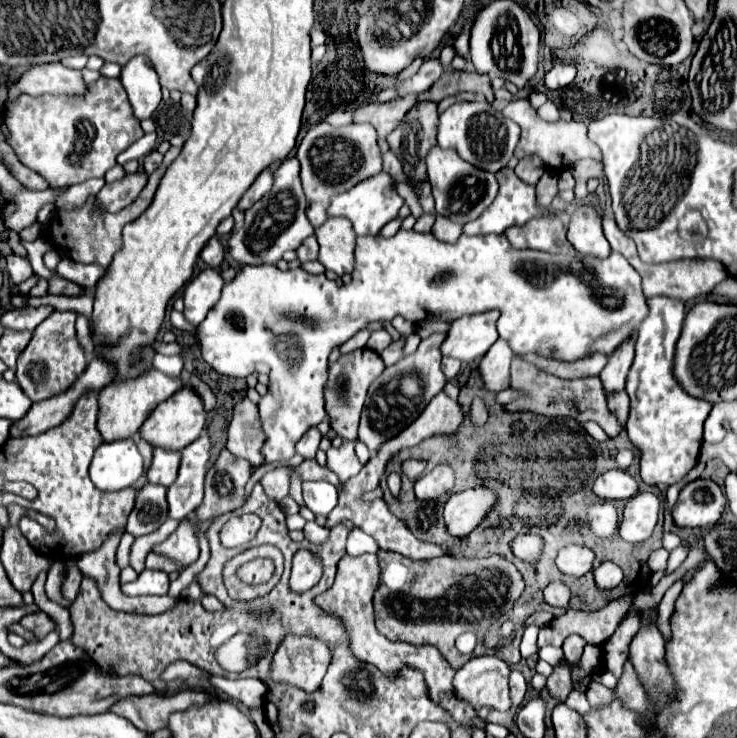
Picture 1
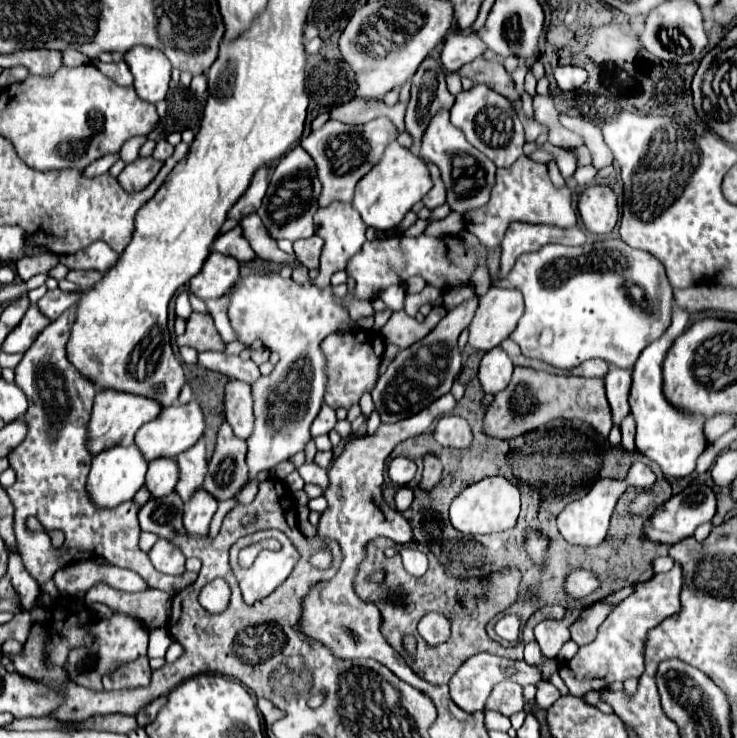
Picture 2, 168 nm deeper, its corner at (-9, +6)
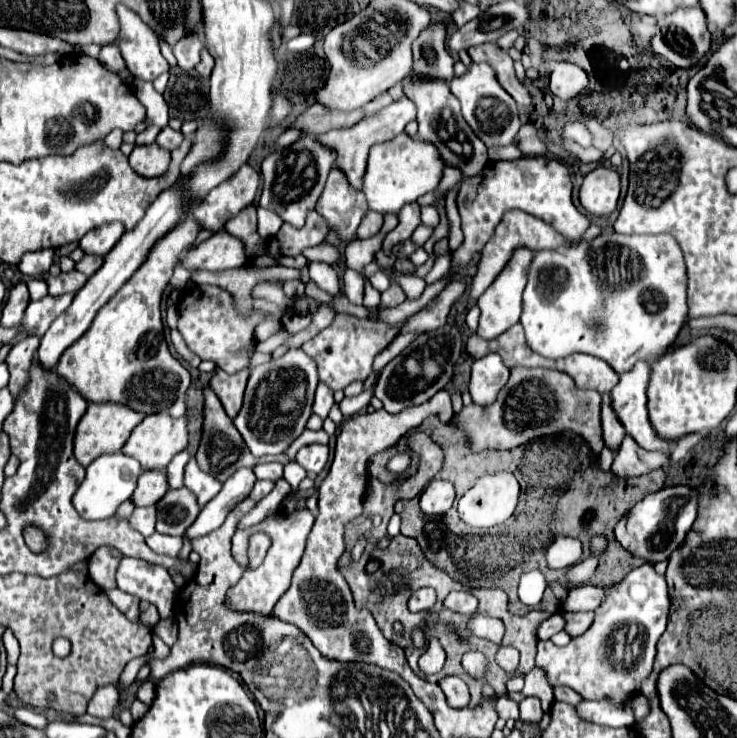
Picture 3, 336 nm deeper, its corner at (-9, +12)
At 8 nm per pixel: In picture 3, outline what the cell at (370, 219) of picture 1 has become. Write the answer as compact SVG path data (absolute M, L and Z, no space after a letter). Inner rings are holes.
M406 132L398 134L390 142L374 144L370 148L370 158L362 188L362 192L366 194L368 208L380 214L398 214L404 204L416 202L426 192L434 192L434 188L442 178L442 168L444 162L440 160L438 150L428 142L410 138Z

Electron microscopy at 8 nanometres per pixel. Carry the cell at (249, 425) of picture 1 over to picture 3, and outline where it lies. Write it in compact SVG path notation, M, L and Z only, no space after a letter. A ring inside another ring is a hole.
M216 368L216 374L210 380L210 388L216 392L216 396L220 398L222 406L230 418L234 418L242 408L242 396L244 396L246 382L248 382L248 370L240 370L236 374L226 374L220 368Z

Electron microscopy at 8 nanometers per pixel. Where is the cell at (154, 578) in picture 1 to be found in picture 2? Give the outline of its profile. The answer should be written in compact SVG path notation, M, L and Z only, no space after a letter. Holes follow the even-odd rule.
M158 540L152 550L148 552L154 568L158 572L164 572L164 574L182 574L184 572L184 562L186 562L186 556L182 554L182 550L168 542L168 540Z

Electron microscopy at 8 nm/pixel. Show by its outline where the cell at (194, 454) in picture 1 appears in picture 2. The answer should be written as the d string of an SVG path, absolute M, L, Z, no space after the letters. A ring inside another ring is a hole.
M198 440L190 450L182 452L178 458L178 468L180 468L180 480L176 484L176 492L182 500L188 500L190 494L194 494L194 490L202 488L204 476L206 476L206 448L204 448L204 440Z

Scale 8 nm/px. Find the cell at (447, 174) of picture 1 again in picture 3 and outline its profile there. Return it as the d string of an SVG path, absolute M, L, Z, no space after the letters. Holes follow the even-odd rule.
M414 74L406 76L404 80L404 92L406 96L416 104L418 110L418 138L422 142L430 142L438 148L440 158L452 166L458 168L462 172L462 180L446 194L446 208L448 214L456 212L456 196L460 192L460 186L466 178L474 178L480 176L486 168L486 164L490 162L488 158L488 148L482 144L482 140L478 140L478 136L474 136L474 132L468 128L466 120L460 114L460 102L456 100L456 96L450 92L450 86L440 82L440 80L414 80Z

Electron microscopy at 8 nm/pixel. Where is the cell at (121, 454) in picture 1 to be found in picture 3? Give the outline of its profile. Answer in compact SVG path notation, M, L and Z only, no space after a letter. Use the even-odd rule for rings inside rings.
M124 452L102 454L86 468L86 478L82 480L82 484L74 494L74 508L84 520L106 520L114 516L116 508L132 496L140 474L142 474L142 466L138 464L138 460L126 456Z

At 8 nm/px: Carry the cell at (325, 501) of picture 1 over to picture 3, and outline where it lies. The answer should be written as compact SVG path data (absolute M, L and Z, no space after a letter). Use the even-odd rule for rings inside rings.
M310 444L298 450L296 454L296 462L308 470L308 472L322 472L322 468L328 462L328 446L324 444Z

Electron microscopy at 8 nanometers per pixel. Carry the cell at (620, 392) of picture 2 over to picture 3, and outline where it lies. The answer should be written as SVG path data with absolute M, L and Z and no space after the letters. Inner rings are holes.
M610 392L602 394L602 432L606 446L610 446L616 452L626 432L618 416L614 416L614 408L610 408Z

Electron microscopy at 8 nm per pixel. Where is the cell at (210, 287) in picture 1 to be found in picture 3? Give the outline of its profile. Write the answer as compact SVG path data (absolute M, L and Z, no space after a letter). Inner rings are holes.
M220 230L212 238L200 242L194 246L186 256L180 260L180 264L174 268L170 284L178 290L182 290L190 280L192 274L198 270L210 270L220 272L228 268L240 268L248 262L242 242L228 232Z

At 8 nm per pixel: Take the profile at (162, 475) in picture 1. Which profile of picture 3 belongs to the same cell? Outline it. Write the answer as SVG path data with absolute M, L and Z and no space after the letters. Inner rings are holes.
M144 470L138 478L138 488L134 490L132 502L136 506L152 506L168 492L164 470Z

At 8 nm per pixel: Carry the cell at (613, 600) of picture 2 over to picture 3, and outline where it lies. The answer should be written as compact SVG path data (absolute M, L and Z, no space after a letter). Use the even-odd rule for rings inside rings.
M586 584L586 586L578 586L578 588L572 588L570 592L568 592L568 598L566 598L566 602L564 602L564 610L572 610L572 612L576 612L576 610L596 610L596 608L600 608L600 604L606 600L606 592L604 592L604 588L600 588L600 586L590 586L590 584Z

